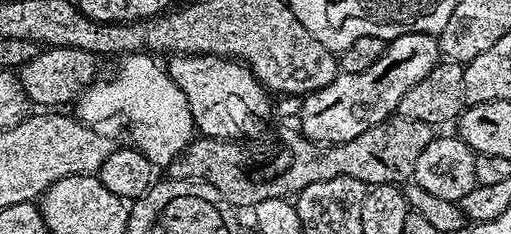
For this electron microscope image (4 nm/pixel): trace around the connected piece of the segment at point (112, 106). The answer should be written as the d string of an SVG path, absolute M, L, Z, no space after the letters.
M148 52L124 54L117 74L110 81L98 79L77 98L75 113L85 124L104 126L104 121L112 117L122 117L129 124L132 144L151 163L158 167L168 167L188 149L195 137L195 126L187 95L169 76L169 70L160 65L156 56Z

